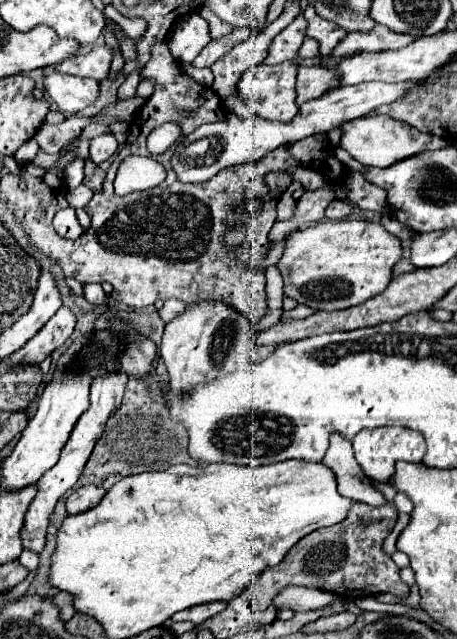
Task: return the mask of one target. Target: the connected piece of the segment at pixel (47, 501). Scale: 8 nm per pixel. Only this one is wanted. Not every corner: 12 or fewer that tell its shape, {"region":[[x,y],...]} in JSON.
{"region":[[94,378],[90,408],[76,422],[60,460],[38,480],[22,530],[40,552],[58,498],[78,482],[128,378]]}

